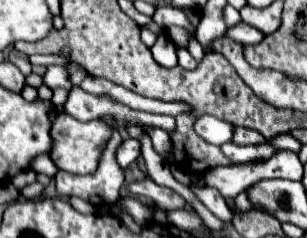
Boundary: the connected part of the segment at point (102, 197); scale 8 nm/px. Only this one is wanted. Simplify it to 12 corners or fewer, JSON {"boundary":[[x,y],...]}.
{"boundary":[[112,115],[112,139],[90,175],[58,171],[60,195],[76,195],[106,207],[118,201],[124,169],[114,159],[122,143]]}

